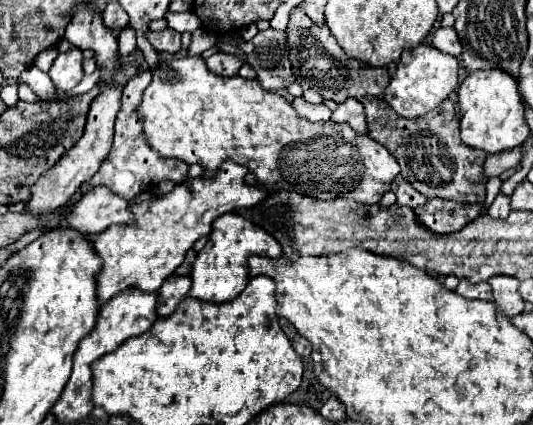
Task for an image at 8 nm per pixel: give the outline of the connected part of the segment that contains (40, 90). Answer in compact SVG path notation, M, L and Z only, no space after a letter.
M30 66L24 70L24 74L20 76L20 80L24 84L28 84L36 96L40 96L42 100L52 100L56 96L56 86L50 82L50 76L42 70L38 70L36 66Z

